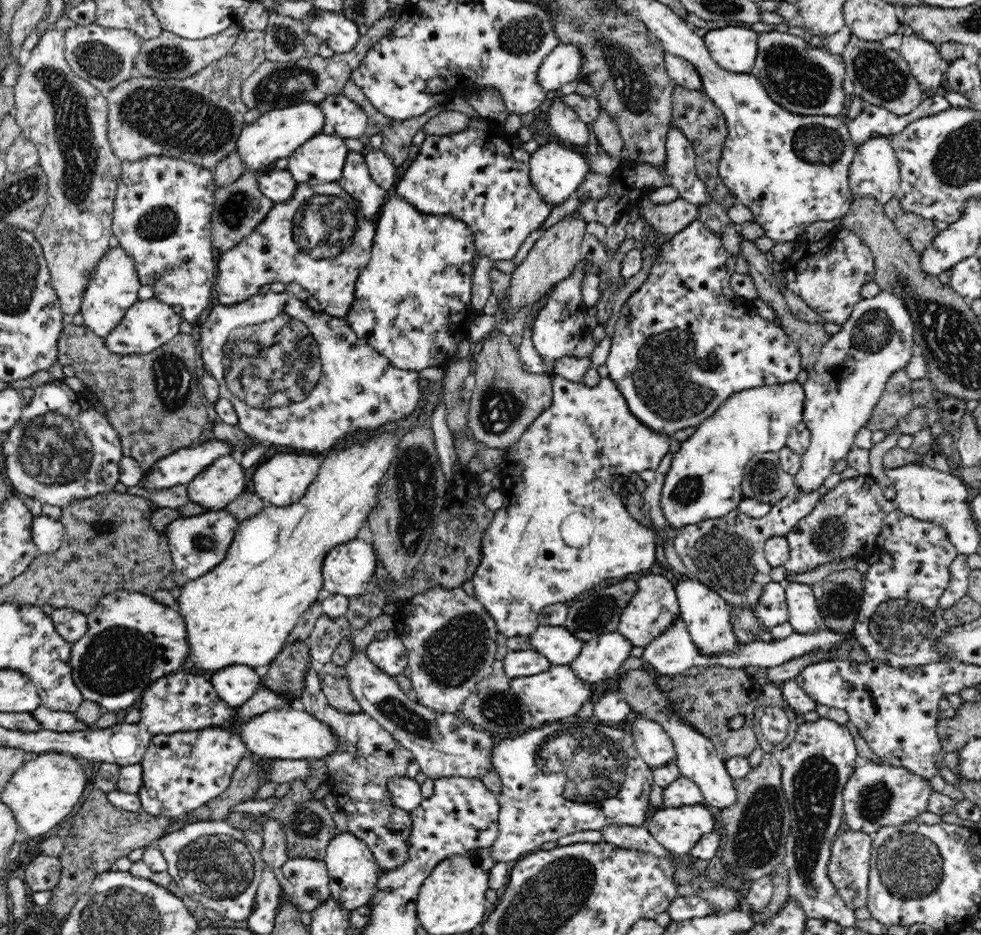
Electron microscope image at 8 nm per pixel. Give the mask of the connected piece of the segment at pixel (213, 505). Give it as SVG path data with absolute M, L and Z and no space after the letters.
M235 454L214 460L187 484L189 500L208 511L226 509L230 501L245 492L243 471Z

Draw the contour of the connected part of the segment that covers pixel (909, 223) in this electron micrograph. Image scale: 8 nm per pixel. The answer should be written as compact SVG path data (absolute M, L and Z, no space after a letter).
M905 212L897 217L893 224L898 231L907 237L912 248L921 254L930 246L930 242L934 242L934 238L938 236L938 229L934 226L933 221L923 219L922 217Z

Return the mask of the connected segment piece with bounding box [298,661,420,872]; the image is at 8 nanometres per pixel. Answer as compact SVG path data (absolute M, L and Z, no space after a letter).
M311 661L307 668L298 706L303 712L308 712L330 726L337 736L337 750L323 758L329 772L327 778L332 793L336 796L340 810L346 813L348 831L368 845L379 870L384 872L395 869L409 858L409 836L413 822L410 812L398 808L391 801L387 782L393 776L414 778L420 771L420 765L412 751L404 748L374 718L363 711L346 715L330 707L314 665Z

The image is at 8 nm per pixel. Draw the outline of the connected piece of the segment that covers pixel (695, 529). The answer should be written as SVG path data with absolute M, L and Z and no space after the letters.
M832 473L813 491L804 491L795 484L762 518L750 518L736 508L722 518L706 519L680 528L679 535L690 534L688 544L673 544L688 570L686 578L702 582L730 606L756 607L766 584L772 581L771 566L765 557L765 542L771 536L786 536L801 518L810 514L821 496L841 480L839 474Z

